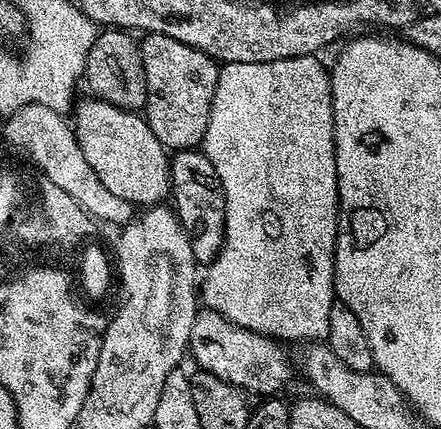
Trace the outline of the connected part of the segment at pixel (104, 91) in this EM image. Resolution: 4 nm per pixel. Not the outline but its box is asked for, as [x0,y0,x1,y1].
[82,28,148,111]

